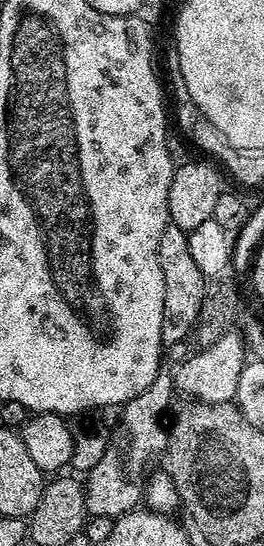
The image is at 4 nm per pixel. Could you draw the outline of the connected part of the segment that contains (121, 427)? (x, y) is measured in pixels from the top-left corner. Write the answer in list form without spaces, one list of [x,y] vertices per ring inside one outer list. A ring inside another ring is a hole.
[[[172,370],[158,371],[155,381],[139,393],[139,397],[124,404],[119,418],[109,436],[109,444],[102,459],[83,479],[85,484],[85,509],[95,517],[111,517],[113,520],[129,511],[138,510],[145,493],[145,480],[150,474],[149,462],[158,458],[167,446],[167,427],[160,419],[168,416],[169,402],[175,396],[175,375]]]

